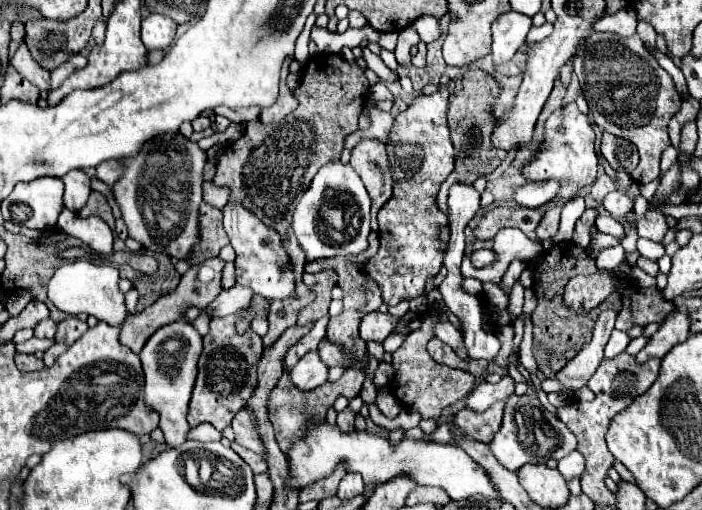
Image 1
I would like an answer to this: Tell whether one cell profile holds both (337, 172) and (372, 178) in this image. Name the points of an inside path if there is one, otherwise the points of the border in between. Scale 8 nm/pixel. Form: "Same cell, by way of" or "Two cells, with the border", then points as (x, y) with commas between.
Two cells, with the border (350, 164), (361, 177), (369, 193), (372, 202), (370, 207), (370, 227), (372, 230)

